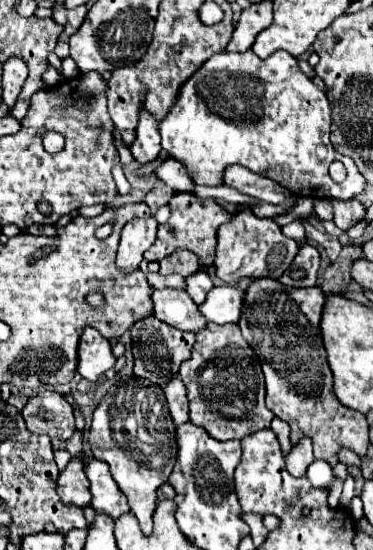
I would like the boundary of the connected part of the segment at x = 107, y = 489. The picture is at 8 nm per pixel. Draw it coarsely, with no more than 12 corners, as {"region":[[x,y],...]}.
{"region":[[76,455],[90,481],[92,507],[112,519],[128,513],[108,465]]}

